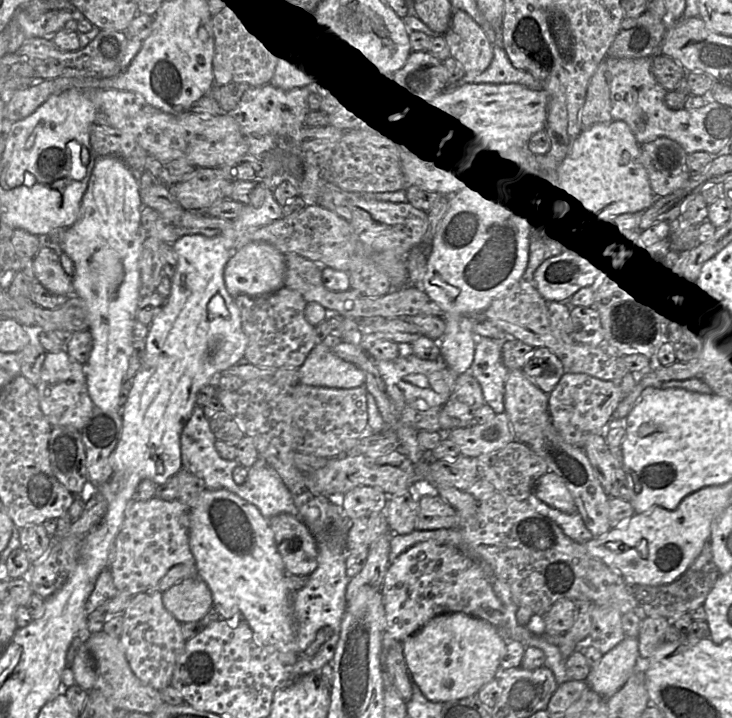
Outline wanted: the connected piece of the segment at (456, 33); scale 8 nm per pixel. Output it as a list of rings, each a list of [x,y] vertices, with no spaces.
[[[463,10],[453,13],[449,29],[444,35],[454,58],[468,77],[483,73],[493,59],[493,45],[475,20]]]

